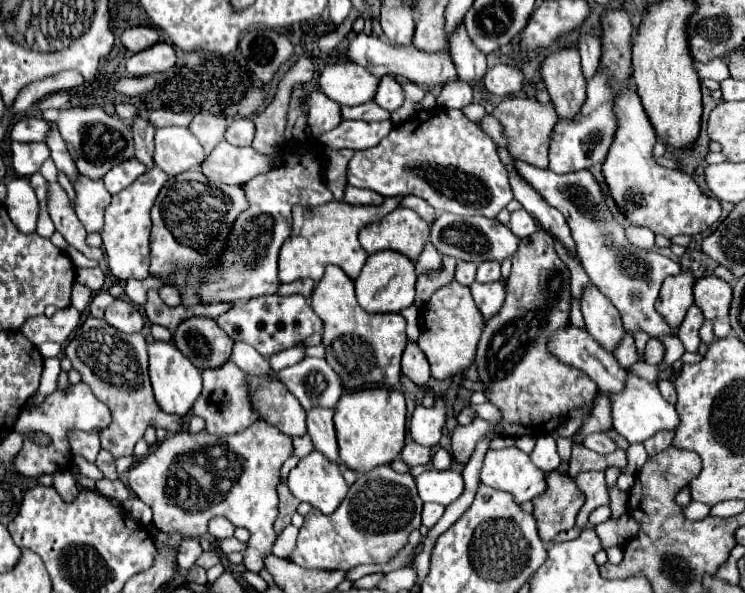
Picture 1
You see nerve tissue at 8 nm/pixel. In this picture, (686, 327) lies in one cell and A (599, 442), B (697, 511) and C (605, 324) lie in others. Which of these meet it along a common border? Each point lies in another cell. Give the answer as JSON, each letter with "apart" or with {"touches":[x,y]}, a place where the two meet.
{"A":"apart","B":"apart","C":"apart"}

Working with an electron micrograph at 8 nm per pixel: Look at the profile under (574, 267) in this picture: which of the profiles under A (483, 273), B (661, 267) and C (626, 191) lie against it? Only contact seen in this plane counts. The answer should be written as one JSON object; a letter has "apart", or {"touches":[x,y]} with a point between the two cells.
{"A":"apart","B":{"touches":[583,268]},"C":"apart"}

